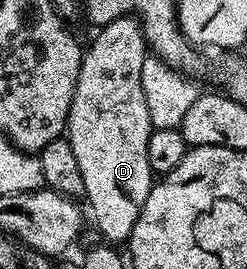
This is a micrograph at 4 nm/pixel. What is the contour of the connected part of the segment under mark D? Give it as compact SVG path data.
M126 17L104 24L101 36L82 54L81 68L77 74L77 87L73 91L73 103L69 106L67 138L79 161L79 173L83 173L85 199L97 218L97 227L113 245L124 244L133 231L141 207L147 201L155 182L147 161L147 141L151 130L147 101L141 84L141 69L147 56L145 35L136 18Z

